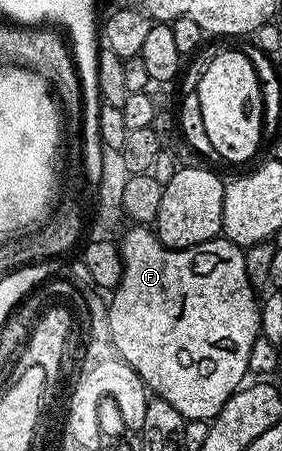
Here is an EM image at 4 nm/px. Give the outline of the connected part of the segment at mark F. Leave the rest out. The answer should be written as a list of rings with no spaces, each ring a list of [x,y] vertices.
[[[133,225],[124,234],[124,239],[119,239],[120,254],[124,258],[124,275],[119,286],[116,287],[111,295],[108,307],[108,325],[106,327],[107,337],[110,339],[112,349],[120,353],[120,358],[126,364],[130,364],[130,368],[134,368],[134,372],[138,372],[138,376],[144,381],[145,387],[155,397],[166,400],[170,405],[179,412],[185,420],[189,418],[203,418],[211,420],[218,416],[218,412],[222,412],[222,408],[226,404],[226,400],[230,400],[230,396],[241,389],[244,377],[248,374],[248,361],[252,358],[252,349],[256,346],[256,338],[261,337],[260,333],[260,308],[258,305],[257,291],[250,284],[250,280],[246,276],[246,260],[244,259],[244,250],[234,245],[223,236],[211,238],[209,242],[203,242],[197,246],[187,246],[184,250],[172,250],[169,246],[163,246],[160,239],[147,225]]]

